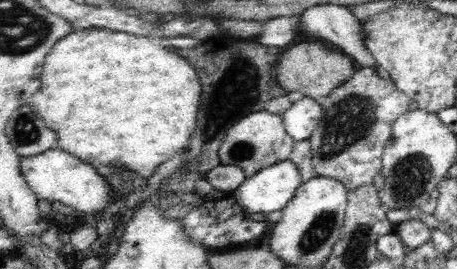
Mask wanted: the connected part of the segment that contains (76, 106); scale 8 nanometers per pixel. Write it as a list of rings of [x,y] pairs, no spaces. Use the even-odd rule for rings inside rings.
[[[86,29],[63,37],[45,57],[41,89],[31,97],[32,110],[57,134],[58,148],[90,164],[127,168],[143,176],[127,196],[128,211],[141,203],[142,193],[157,167],[175,153],[185,151],[197,127],[201,105],[201,83],[195,68],[171,48],[164,48],[149,37],[110,29]]]

